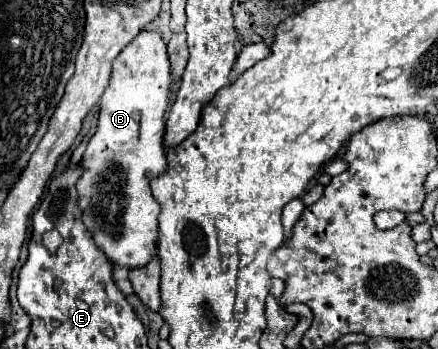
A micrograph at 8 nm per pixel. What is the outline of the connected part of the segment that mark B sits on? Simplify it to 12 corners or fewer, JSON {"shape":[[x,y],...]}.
{"shape":[[164,39],[114,61],[78,207],[114,265],[154,257]]}

